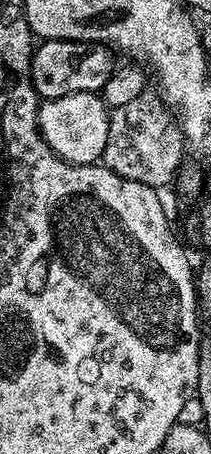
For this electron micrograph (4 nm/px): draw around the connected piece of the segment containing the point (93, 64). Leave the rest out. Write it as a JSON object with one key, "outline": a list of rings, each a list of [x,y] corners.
{"outline":[[[46,39],[34,46],[27,77],[33,82],[35,93],[42,100],[67,97],[71,93],[100,93],[115,70],[112,54],[114,52],[108,46],[99,43]]]}

